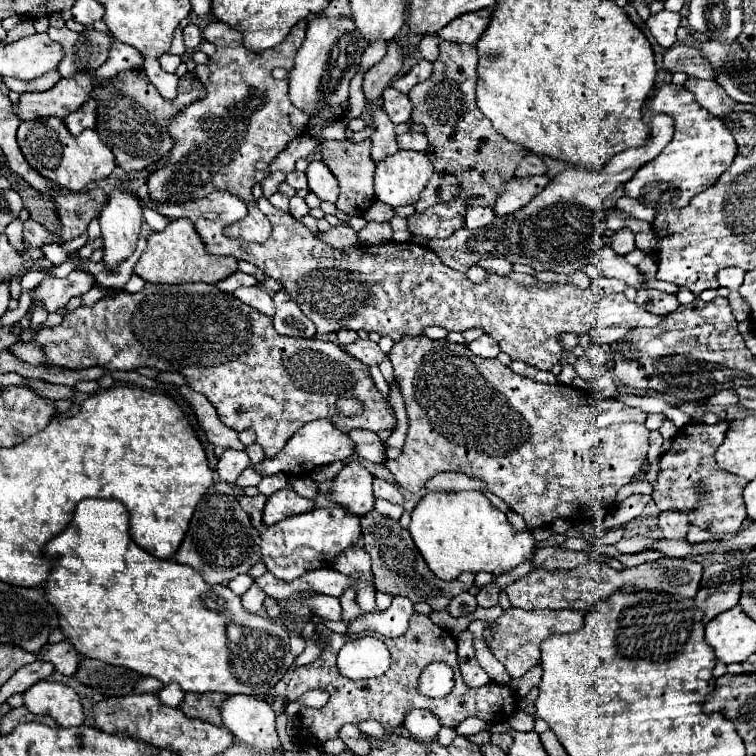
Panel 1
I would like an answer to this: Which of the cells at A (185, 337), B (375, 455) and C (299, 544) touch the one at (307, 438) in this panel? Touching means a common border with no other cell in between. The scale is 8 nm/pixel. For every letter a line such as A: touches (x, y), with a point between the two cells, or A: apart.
A: touches (303, 426)
B: touches (353, 442)
C: apart

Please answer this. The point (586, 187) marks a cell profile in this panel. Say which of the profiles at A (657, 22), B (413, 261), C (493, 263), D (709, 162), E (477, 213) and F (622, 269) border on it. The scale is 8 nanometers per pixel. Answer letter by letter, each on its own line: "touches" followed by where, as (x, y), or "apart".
A: apart
B: touches (443, 261)
C: touches (497, 257)
D: touches (665, 146)
E: touches (481, 226)
F: touches (594, 252)

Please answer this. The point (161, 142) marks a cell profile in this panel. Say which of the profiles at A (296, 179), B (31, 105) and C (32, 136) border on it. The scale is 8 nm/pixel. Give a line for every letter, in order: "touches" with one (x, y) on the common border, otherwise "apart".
A: apart
B: touches (92, 87)
C: touches (106, 144)

